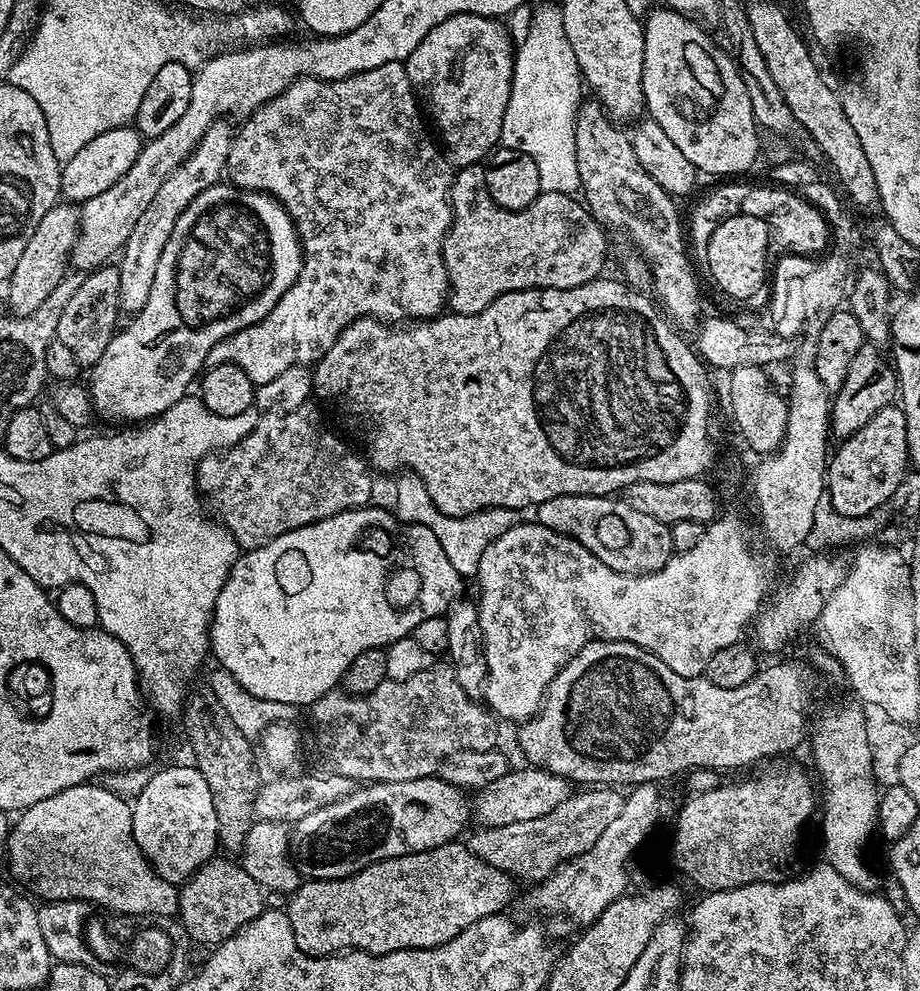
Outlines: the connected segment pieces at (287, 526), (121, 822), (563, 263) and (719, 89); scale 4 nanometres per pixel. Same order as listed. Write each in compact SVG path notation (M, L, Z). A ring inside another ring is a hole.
M306 403L298 410L263 413L258 422L258 426L254 426L254 430L250 430L250 434L246 434L241 438L233 448L221 450L215 454L209 454L205 456L204 459L201 460L200 465L197 466L197 493L203 497L207 507L211 509L211 511L212 508L216 511L216 513L214 513L215 519L228 529L228 532L234 537L237 545L239 545L241 549L247 550L257 548L258 546L266 546L266 542L274 542L274 538L282 538L282 534L290 534L290 530L298 530L302 526L310 526L314 522L322 522L326 518L330 518L334 514L342 514L346 510L365 507L365 505L371 501L368 499L372 496L371 474L373 475L373 473L370 471L370 465L367 459L365 459L359 451L356 453L338 433L331 432L331 430L324 425L323 418L320 417L312 407L313 405L311 403Z
M99 783L70 786L50 798L42 798L42 802L34 802L34 806L23 809L15 817L6 847L8 868L13 876L11 879L17 885L25 884L20 886L33 897L41 896L39 899L44 902L85 900L90 906L101 904L124 916L175 917L180 911L177 885L166 882L166 878L158 875L142 854L134 838L131 803L120 793L110 791L107 786L100 785L99 788L96 784Z
M471 164L465 168L459 169L452 178L452 225L448 228L448 233L444 239L444 261L446 262L446 270L448 271L448 293L447 307L451 309L457 316L469 316L470 314L478 314L482 310L486 310L486 306L490 306L490 302L494 302L502 294L507 292L521 292L527 288L581 288L584 284L590 283L591 280L601 279L604 268L604 259L608 256L608 248L604 244L580 244L580 224L584 224L590 220L589 213L581 210L581 212L548 212L547 199L541 198L535 200L530 206L526 206L522 210L515 212L514 210L506 210L500 208L498 202L494 202L494 198L490 198L490 190L486 186L486 178L484 177L484 168L480 164Z
M664 6L659 10L653 11L643 21L644 25L644 107L647 115L654 122L658 122L658 126L662 126L662 130L666 130L666 135L678 145L678 150L682 150L682 154L686 154L686 158L690 158L690 162L696 167L697 173L704 174L709 172L712 176L720 176L716 178L736 178L739 172L748 172L752 168L752 163L756 160L756 155L760 152L760 136L761 133L756 127L756 119L754 118L754 110L750 106L750 94L743 84L743 78L740 76L740 69L737 67L737 61L725 49L719 48L714 41L711 40L709 33L700 25L692 20L687 20L685 16L678 12L673 12L671 8Z

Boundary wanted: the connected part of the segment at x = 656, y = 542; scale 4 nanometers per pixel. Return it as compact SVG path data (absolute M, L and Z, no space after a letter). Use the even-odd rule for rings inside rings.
M615 495L610 496L559 496L550 498L550 502L537 504L534 509L535 523L546 526L555 532L563 532L571 540L578 541L586 550L590 550L610 570L618 570L622 574L650 574L662 570L666 562L674 555L672 546L672 530L669 525L658 522L658 518L650 518L650 514L644 514L627 499L621 500Z

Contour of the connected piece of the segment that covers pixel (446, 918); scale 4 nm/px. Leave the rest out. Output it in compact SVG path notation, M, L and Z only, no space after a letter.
M449 842L442 846L434 846L430 850L422 850L398 858L386 858L382 862L366 866L362 871L355 872L354 875L341 880L305 879L300 887L291 893L286 904L286 911L290 918L290 930L294 934L294 942L298 946L298 950L302 950L306 954L311 956L335 956L341 952L355 950L357 952L368 952L371 956L381 956L382 954L390 954L394 950L437 948L446 942L450 942L450 938L462 934L462 930L474 926L474 922L478 922L487 916L503 913L505 911L504 907L512 900L512 884L514 884L513 877L486 862L482 862L482 858L478 858L468 849L467 843Z

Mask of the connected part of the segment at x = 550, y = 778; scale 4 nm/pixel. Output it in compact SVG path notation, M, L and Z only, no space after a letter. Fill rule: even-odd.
M535 766L513 767L502 778L494 778L490 786L480 789L470 800L470 812L481 829L510 826L514 822L530 822L530 818L542 818L562 806L574 794L572 781L558 774Z

